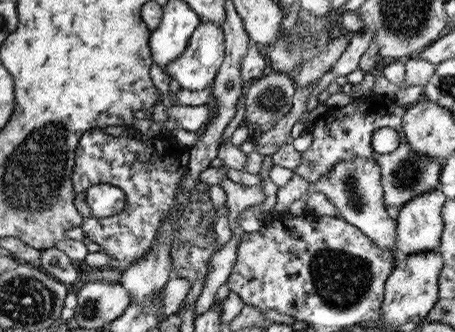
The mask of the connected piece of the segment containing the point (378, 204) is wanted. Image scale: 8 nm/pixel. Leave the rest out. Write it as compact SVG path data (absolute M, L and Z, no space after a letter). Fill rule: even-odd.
M354 158L338 162L330 168L328 174L322 174L320 180L313 182L314 190L326 196L342 220L359 228L378 248L391 252L396 260L403 259L405 254L396 251L396 221L386 213L383 203L383 190L380 183L380 168L370 158Z

